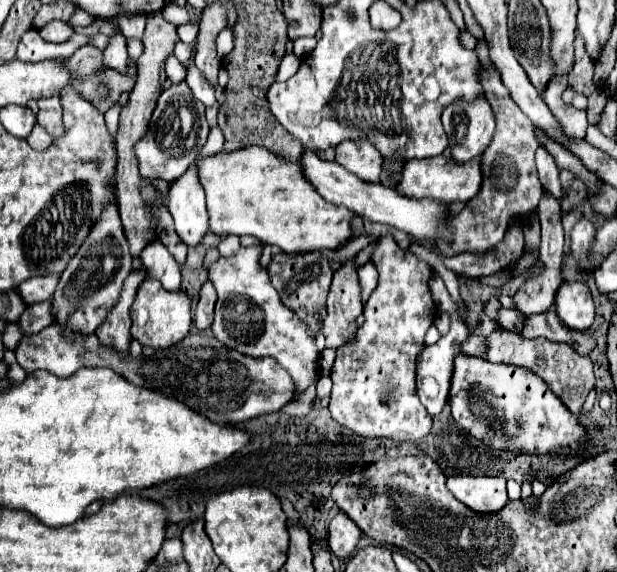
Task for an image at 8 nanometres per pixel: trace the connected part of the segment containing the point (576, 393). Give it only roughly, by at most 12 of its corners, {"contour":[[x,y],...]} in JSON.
{"contour":[[488,336],[490,362],[530,368],[576,416],[594,386],[592,360],[570,344]]}

